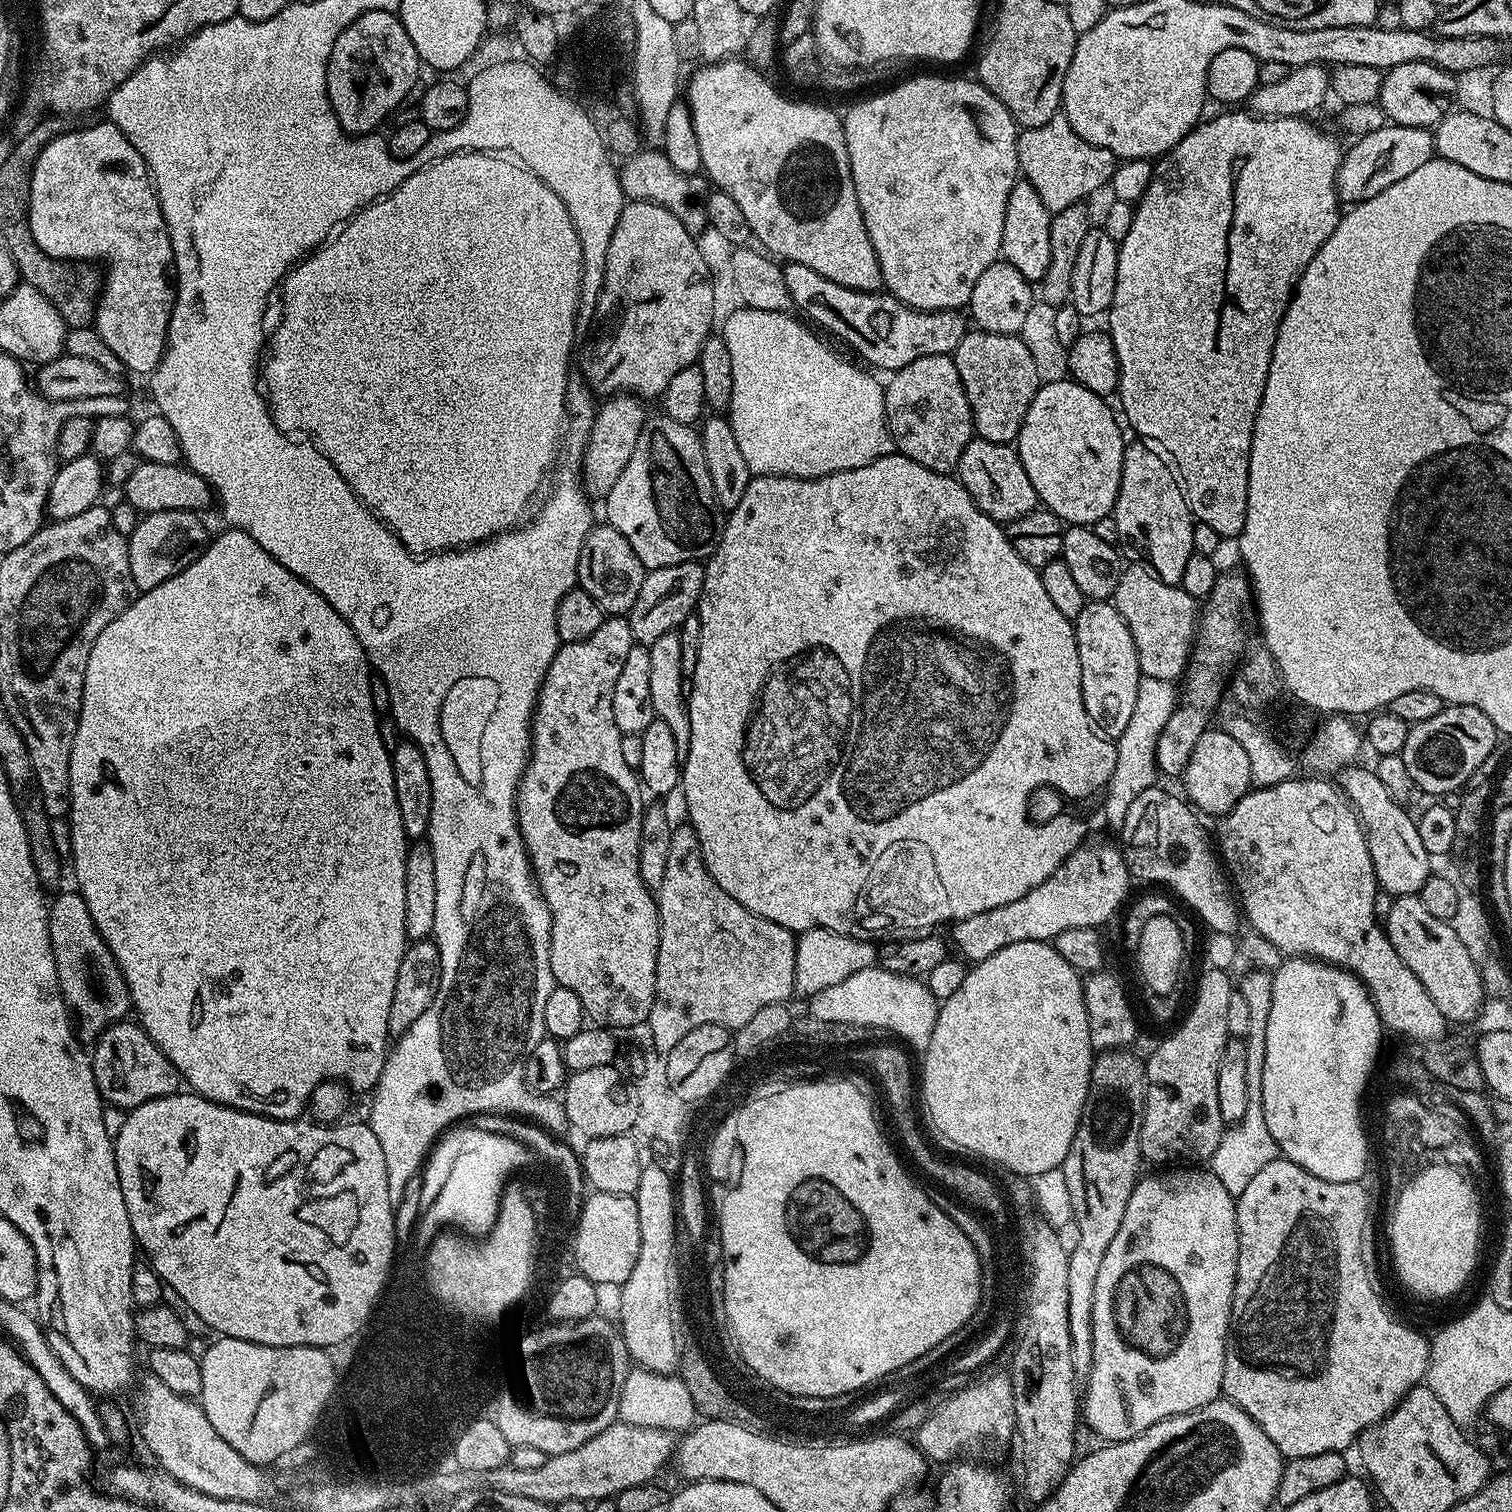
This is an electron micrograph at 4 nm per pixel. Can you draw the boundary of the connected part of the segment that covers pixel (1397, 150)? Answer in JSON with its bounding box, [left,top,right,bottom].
[1336,122,1436,206]

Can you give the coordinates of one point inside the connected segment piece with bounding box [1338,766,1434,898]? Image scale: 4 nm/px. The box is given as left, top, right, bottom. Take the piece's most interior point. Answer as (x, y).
(1402, 865)

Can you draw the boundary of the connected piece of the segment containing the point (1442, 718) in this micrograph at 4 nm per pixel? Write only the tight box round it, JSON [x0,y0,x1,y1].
[1400,704,1498,797]

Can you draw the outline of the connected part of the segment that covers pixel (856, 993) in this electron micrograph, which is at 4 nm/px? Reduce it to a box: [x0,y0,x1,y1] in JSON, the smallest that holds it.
[807,966,938,1050]

